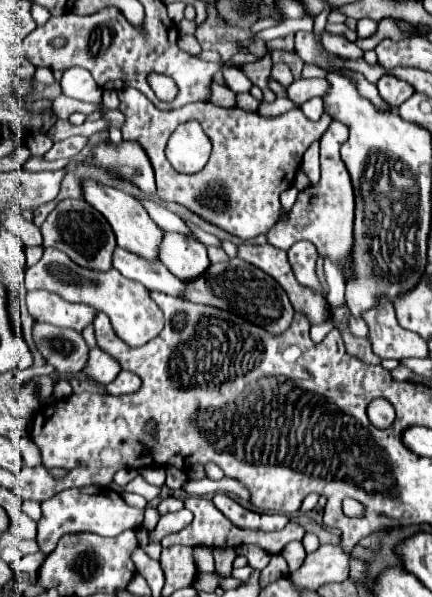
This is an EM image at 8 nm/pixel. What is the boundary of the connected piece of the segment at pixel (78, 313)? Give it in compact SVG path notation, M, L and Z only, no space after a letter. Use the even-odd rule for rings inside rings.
M29 291L27 309L31 317L39 323L81 329L81 331L95 319L95 309L91 305L69 303L57 293L49 293L49 291Z

